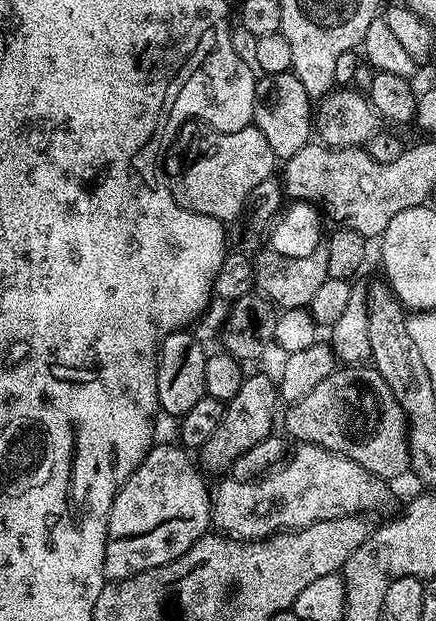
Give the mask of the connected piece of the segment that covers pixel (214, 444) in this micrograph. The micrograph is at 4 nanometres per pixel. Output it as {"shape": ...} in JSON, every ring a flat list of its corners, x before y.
{"shape":[[249,375,245,378,242,390,238,390,233,400,227,401,218,430,214,430,212,437,199,449,198,455,204,459,203,467,231,469,232,463,246,454,246,450,258,446,258,442,273,435,272,419,276,416,276,400,278,401,278,388,273,377,272,380,268,376]]}

